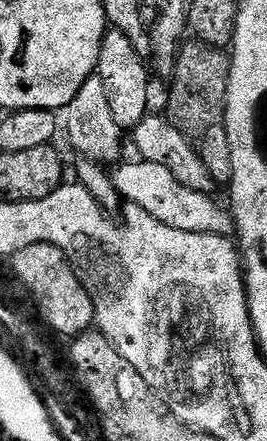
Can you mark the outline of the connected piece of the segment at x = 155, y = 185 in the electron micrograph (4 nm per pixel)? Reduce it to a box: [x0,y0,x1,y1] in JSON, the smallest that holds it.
[111,160,236,238]

